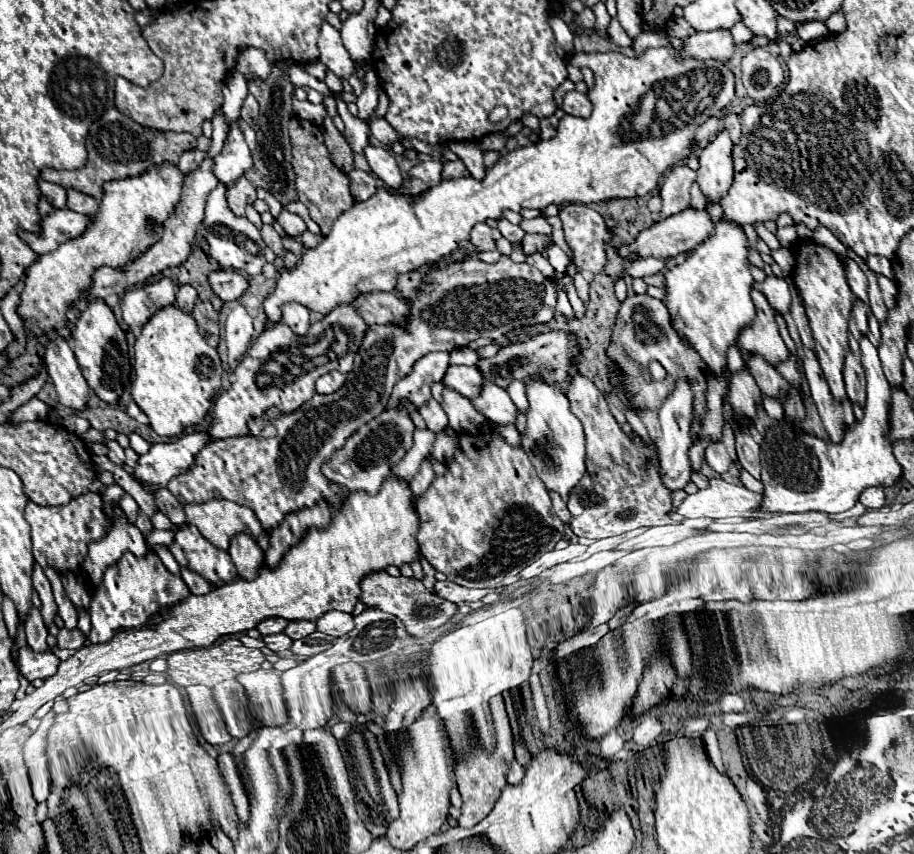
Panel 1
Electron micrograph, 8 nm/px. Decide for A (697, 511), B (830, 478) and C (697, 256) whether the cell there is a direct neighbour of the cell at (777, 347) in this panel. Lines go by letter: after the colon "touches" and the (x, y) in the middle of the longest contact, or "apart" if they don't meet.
A: apart
B: apart
C: touches (751, 320)

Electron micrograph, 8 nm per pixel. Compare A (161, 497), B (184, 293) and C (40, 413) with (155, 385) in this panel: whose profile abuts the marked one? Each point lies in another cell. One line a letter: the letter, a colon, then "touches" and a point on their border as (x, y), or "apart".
A: apart
B: touches (182, 309)
C: apart

